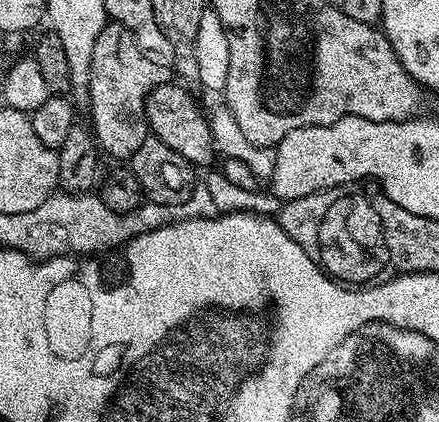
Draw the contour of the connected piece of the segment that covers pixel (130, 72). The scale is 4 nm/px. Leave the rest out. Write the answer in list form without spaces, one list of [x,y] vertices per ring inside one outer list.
[[[109,22],[105,24],[102,34],[98,34],[98,42],[94,42],[94,62],[90,62],[90,82],[88,83],[88,95],[86,103],[92,107],[92,116],[96,119],[94,135],[97,145],[104,148],[116,159],[116,162],[127,161],[142,146],[144,140],[149,139],[148,119],[144,113],[143,106],[148,101],[148,95],[154,91],[159,84],[169,83],[170,72],[164,68],[159,59],[153,58],[144,49],[138,46],[134,34],[126,26]]]

